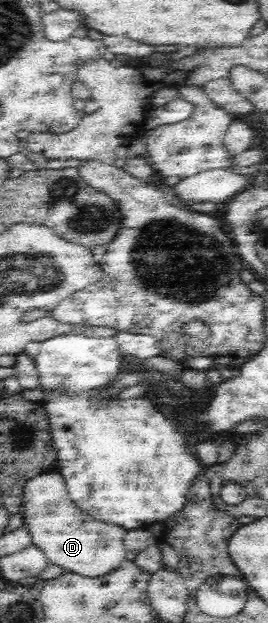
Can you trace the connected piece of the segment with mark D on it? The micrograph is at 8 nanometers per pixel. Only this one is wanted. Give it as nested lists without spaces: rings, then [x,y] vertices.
[[[54,470],[56,474],[42,474],[36,476],[32,480],[28,480],[26,486],[23,488],[22,506],[24,506],[24,522],[26,528],[32,535],[32,545],[40,548],[46,556],[48,556],[49,564],[54,564],[64,568],[64,571],[78,574],[79,576],[98,577],[109,574],[112,570],[116,570],[126,558],[125,546],[123,545],[123,538],[127,530],[125,528],[118,528],[114,524],[102,524],[92,520],[90,516],[86,516],[86,512],[82,512],[70,498],[68,498],[68,491],[64,486],[65,481],[62,482],[61,474]]]

